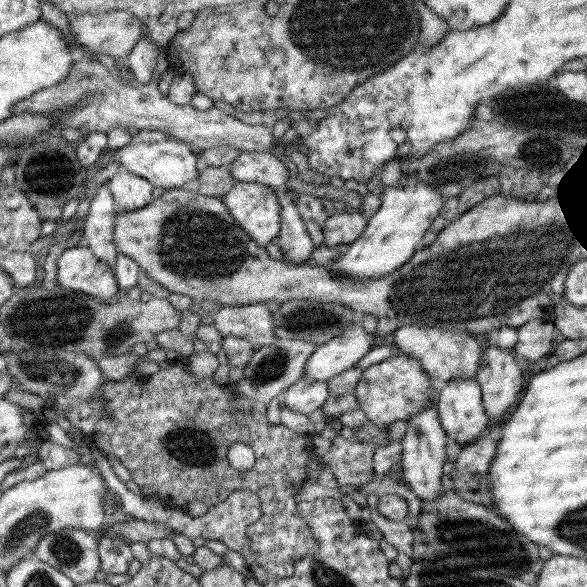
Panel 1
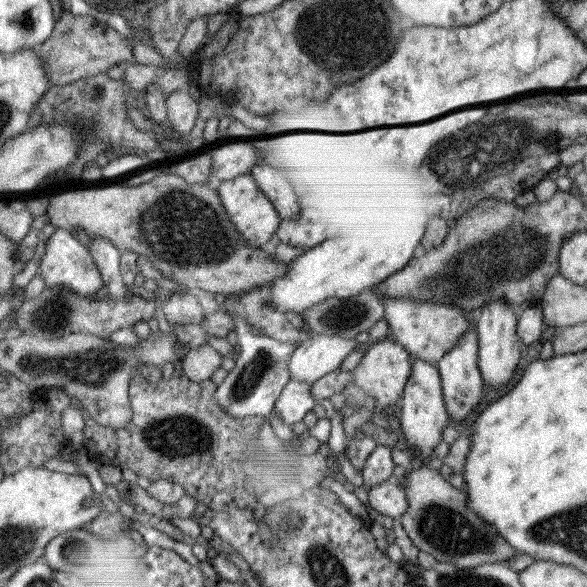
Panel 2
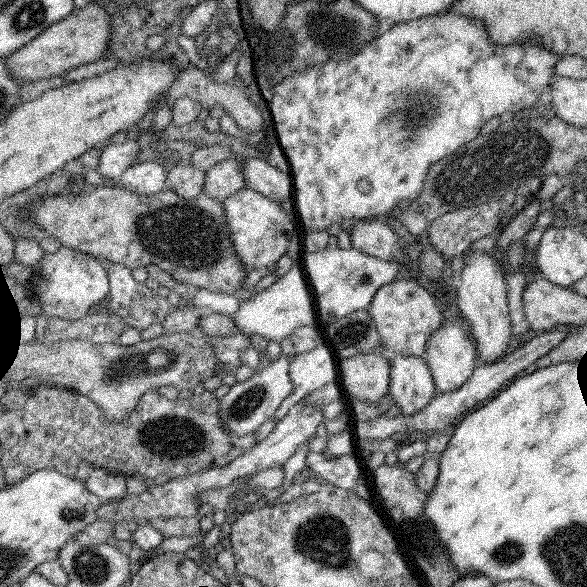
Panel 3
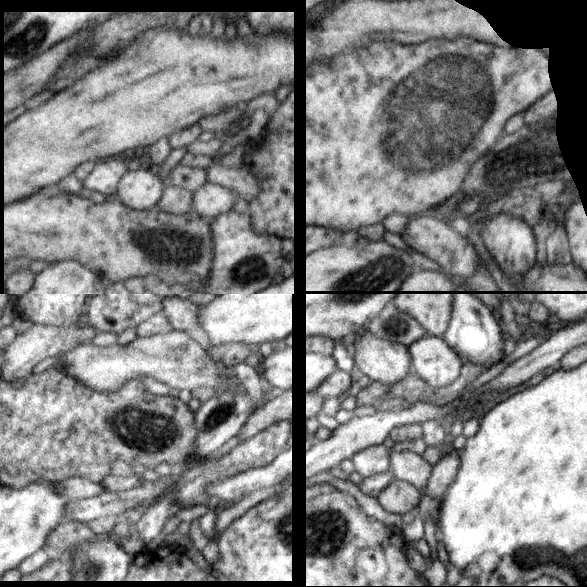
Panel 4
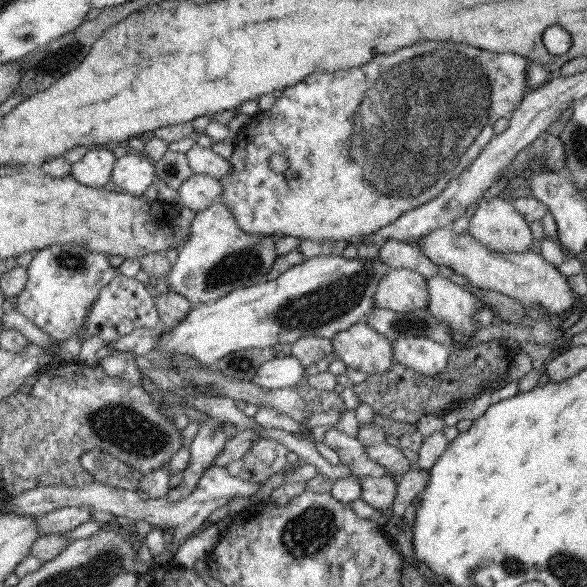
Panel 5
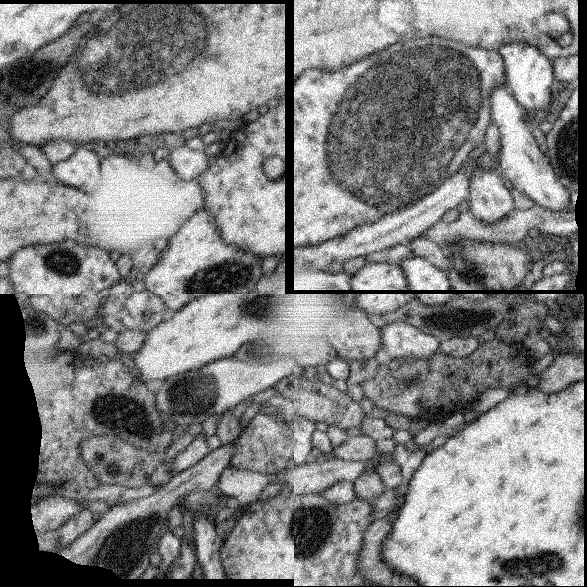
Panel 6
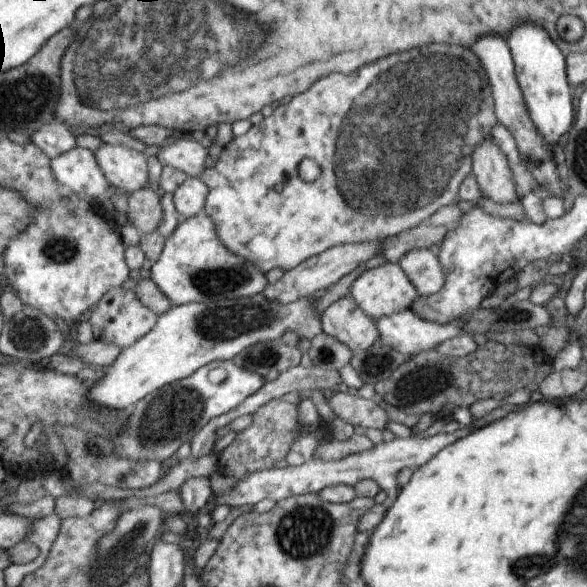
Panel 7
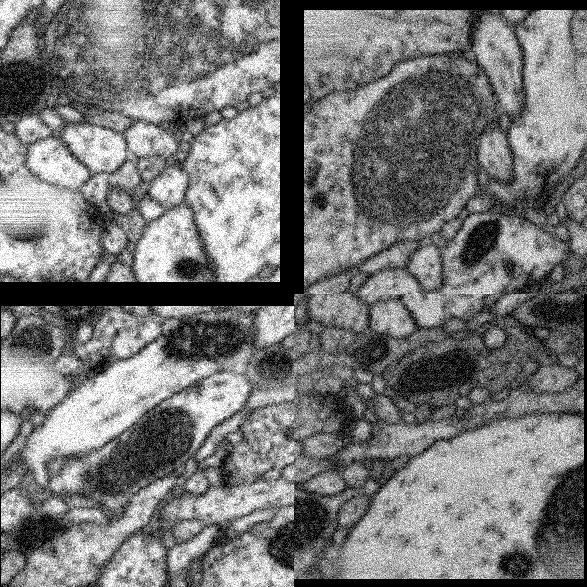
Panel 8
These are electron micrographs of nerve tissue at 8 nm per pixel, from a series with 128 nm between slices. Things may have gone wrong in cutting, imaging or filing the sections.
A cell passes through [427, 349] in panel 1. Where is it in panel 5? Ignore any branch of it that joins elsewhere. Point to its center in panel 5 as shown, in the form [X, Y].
[402, 291]

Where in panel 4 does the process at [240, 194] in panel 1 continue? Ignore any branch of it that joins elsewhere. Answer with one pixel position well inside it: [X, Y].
[244, 263]

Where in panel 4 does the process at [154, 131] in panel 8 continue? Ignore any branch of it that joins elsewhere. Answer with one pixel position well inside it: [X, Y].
[240, 181]

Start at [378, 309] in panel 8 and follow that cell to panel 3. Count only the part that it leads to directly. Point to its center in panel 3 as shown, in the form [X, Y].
[412, 384]

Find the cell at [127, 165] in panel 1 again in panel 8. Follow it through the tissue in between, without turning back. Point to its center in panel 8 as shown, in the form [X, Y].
[51, 160]

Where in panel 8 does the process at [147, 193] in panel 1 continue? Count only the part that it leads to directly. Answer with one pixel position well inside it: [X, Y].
[102, 150]

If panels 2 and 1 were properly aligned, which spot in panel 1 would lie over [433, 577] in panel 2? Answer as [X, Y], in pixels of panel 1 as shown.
[434, 581]

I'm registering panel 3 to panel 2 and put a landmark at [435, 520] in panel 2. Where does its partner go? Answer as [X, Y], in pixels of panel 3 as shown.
[416, 532]

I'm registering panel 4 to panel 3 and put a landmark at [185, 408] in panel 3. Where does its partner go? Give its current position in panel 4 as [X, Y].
[173, 405]

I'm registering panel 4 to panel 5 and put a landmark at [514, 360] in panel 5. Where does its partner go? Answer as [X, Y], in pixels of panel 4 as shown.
[526, 359]

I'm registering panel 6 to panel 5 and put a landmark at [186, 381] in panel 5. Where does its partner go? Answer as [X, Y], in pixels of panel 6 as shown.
[197, 372]

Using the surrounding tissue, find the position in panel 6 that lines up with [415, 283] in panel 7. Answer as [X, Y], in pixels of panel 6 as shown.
[405, 279]

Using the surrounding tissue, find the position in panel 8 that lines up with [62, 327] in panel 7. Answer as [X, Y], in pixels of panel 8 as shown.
[62, 339]

